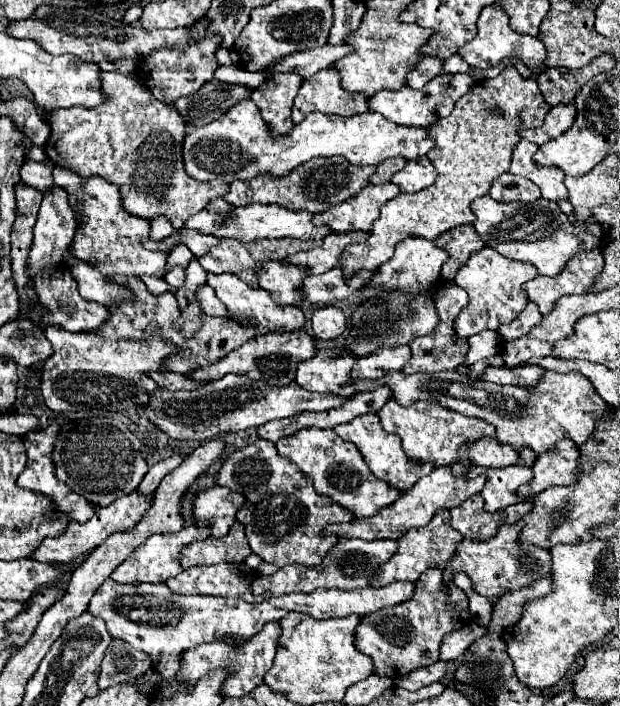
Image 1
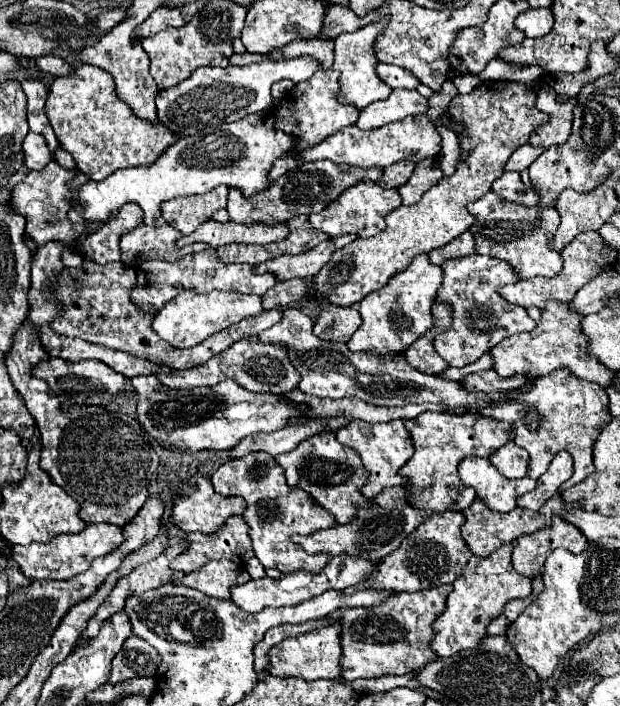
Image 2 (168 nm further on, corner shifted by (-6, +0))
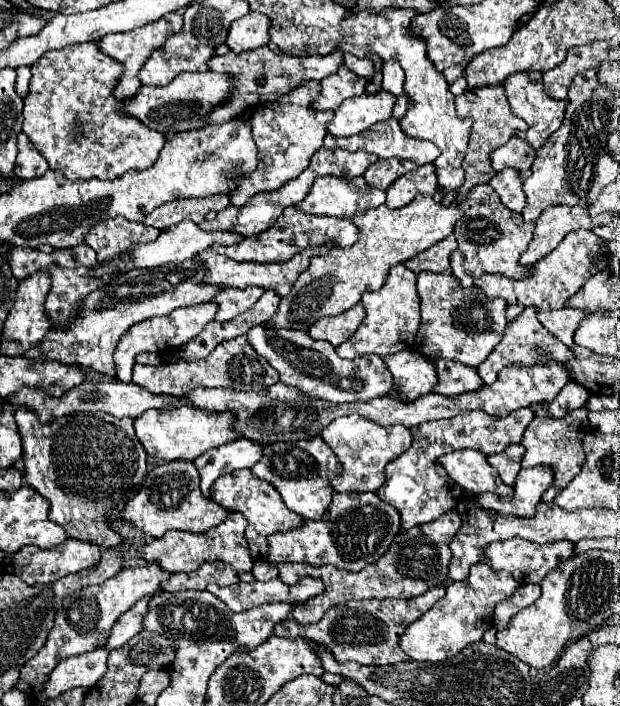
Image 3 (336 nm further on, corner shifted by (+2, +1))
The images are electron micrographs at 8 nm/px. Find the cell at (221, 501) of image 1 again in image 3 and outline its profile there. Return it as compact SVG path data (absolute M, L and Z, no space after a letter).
M173 460L163 466L153 468L143 484L139 494L129 500L121 512L123 520L129 520L133 526L143 530L147 536L161 538L169 530L189 530L189 532L205 532L215 524L221 524L229 512L225 508L213 504L213 500L205 498L199 490L199 474L189 460Z

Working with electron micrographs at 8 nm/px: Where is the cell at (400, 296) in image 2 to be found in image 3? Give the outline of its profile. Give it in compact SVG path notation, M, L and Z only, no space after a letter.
M397 264L389 270L387 284L377 292L365 292L361 298L361 304L365 306L365 318L359 324L353 338L337 346L337 354L341 358L357 358L363 354L395 354L399 350L413 348L413 336L417 336L417 328L421 326L421 314L419 314L419 300L415 290L415 272L409 272L405 264Z

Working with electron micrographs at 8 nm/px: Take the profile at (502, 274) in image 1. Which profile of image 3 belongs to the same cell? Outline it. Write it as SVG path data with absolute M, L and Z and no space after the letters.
M419 272L417 292L421 298L421 328L415 338L415 350L427 358L447 358L465 366L479 366L501 342L509 326L505 316L507 302L483 302L477 286L461 288L451 272Z

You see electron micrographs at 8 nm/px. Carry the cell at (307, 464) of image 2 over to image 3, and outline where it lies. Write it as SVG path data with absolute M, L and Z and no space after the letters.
M313 436L309 440L299 442L267 444L263 458L251 468L251 472L257 478L273 484L289 510L297 512L307 520L321 520L321 516L327 512L331 504L331 480L339 476L343 468L341 462L335 458L335 452L325 444L325 440L321 440L321 436Z

